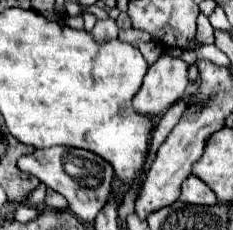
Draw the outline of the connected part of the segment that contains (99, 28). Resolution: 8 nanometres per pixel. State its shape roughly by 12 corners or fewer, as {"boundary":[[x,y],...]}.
{"boundary":[[98,20],[90,34],[98,42],[118,38],[116,20]]}

